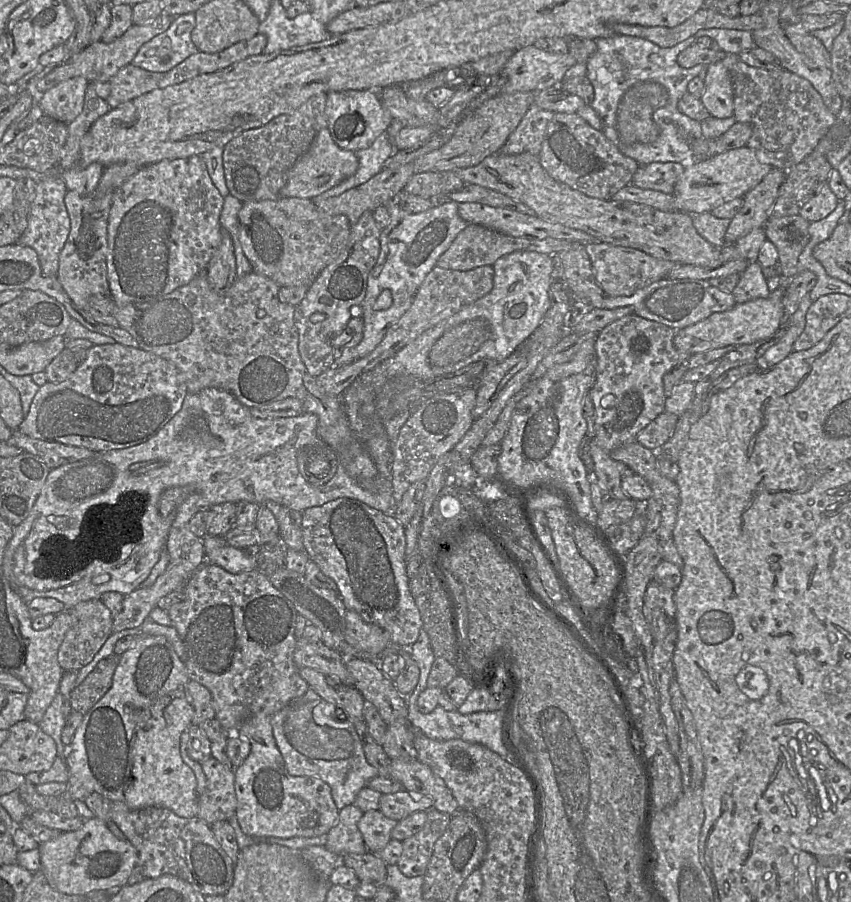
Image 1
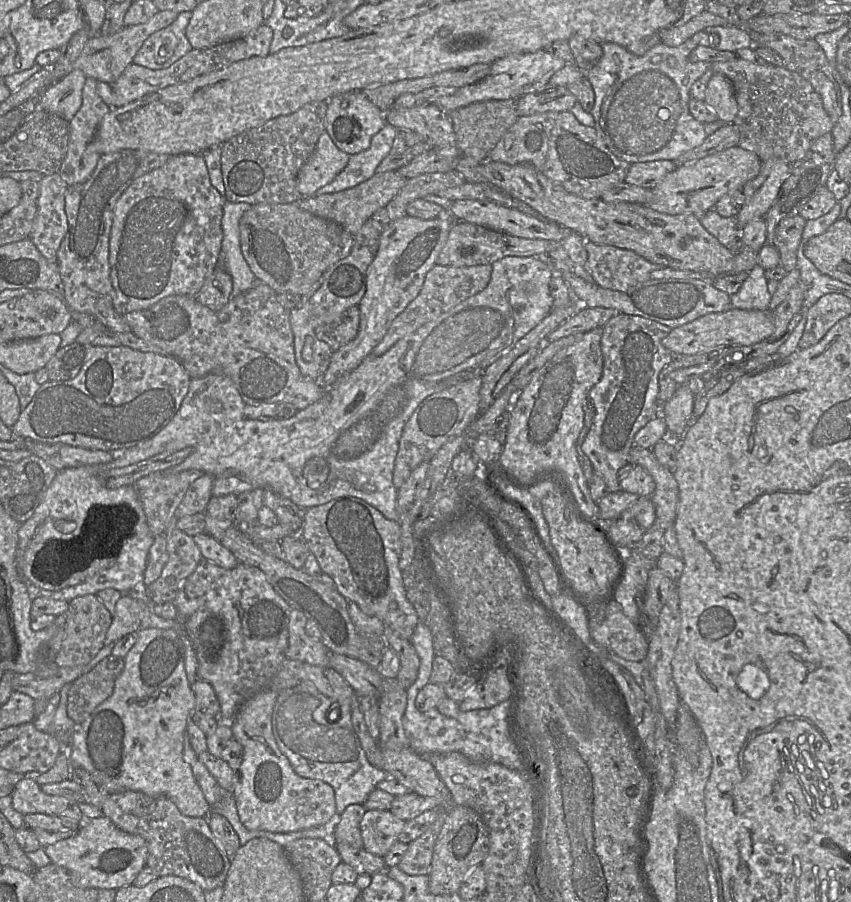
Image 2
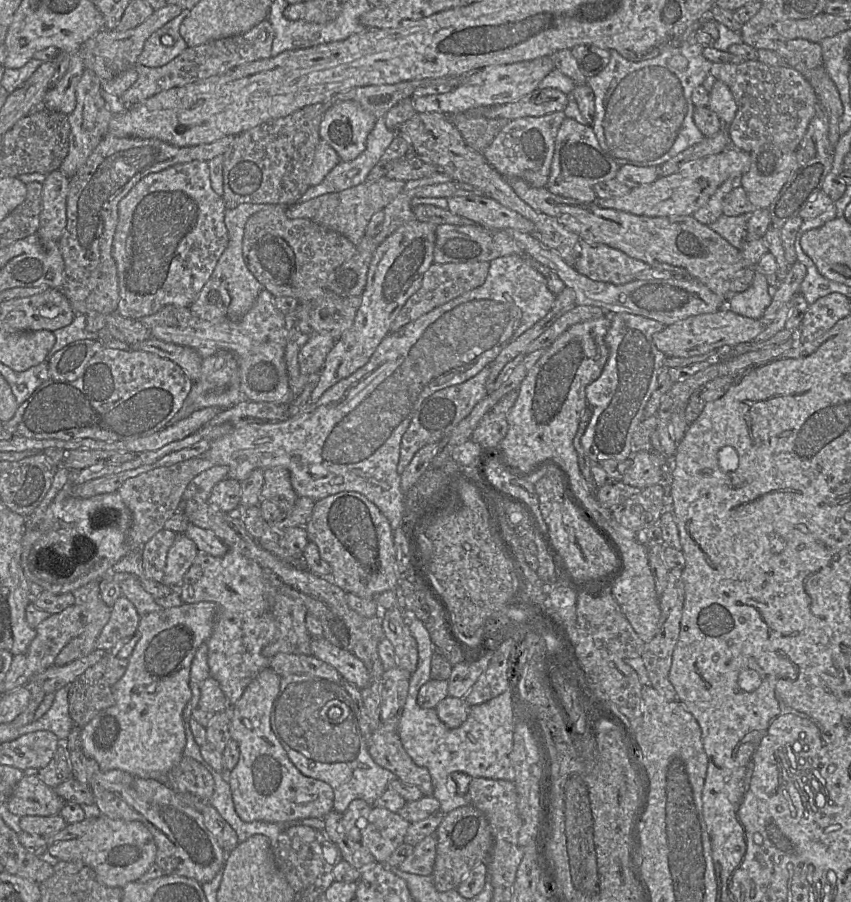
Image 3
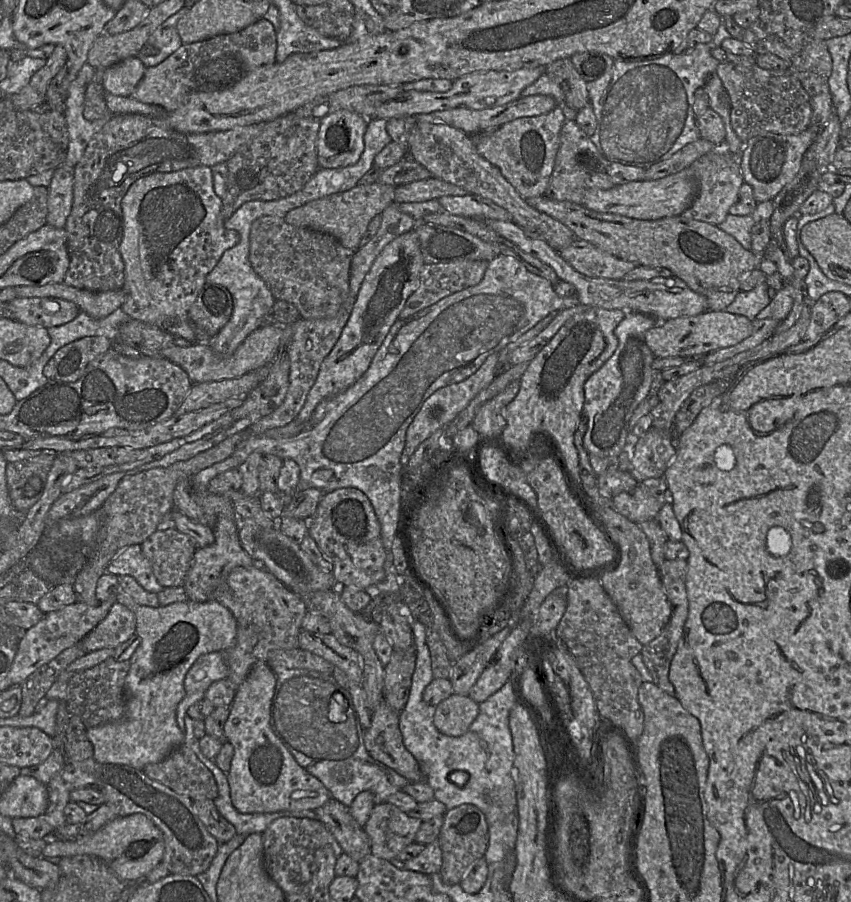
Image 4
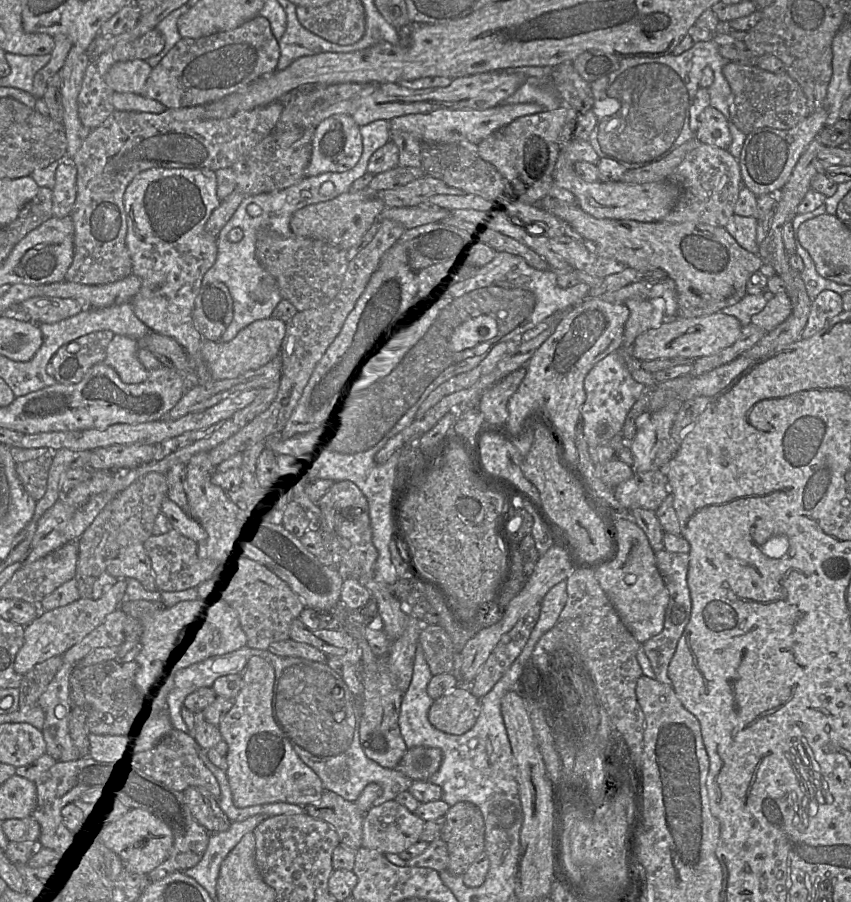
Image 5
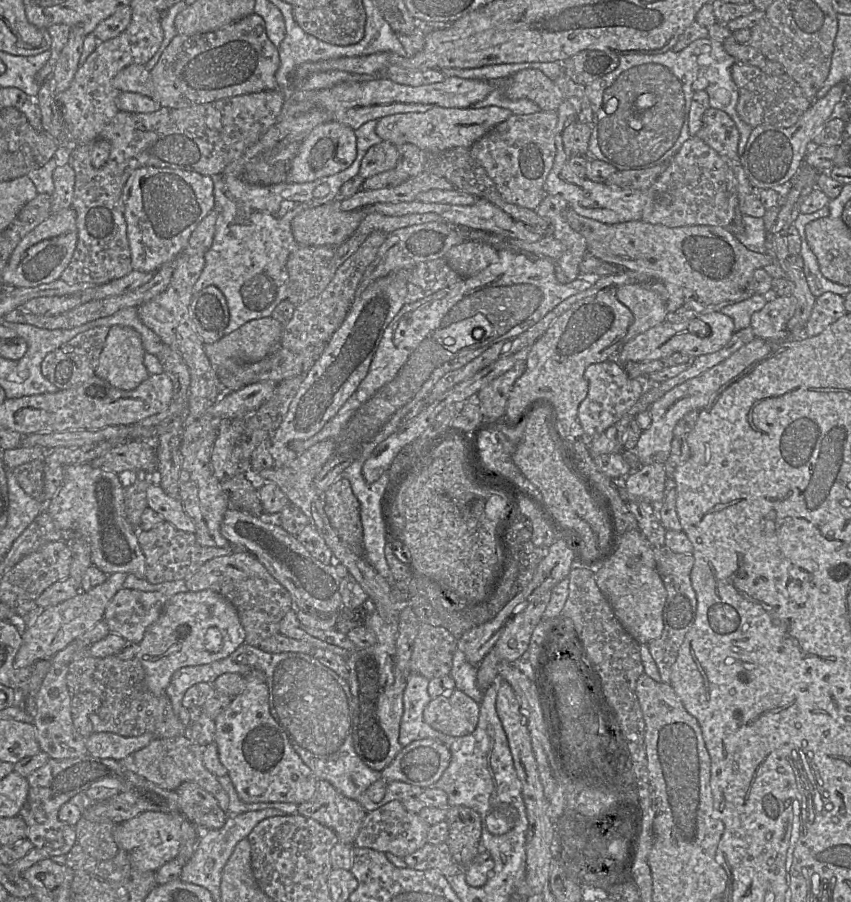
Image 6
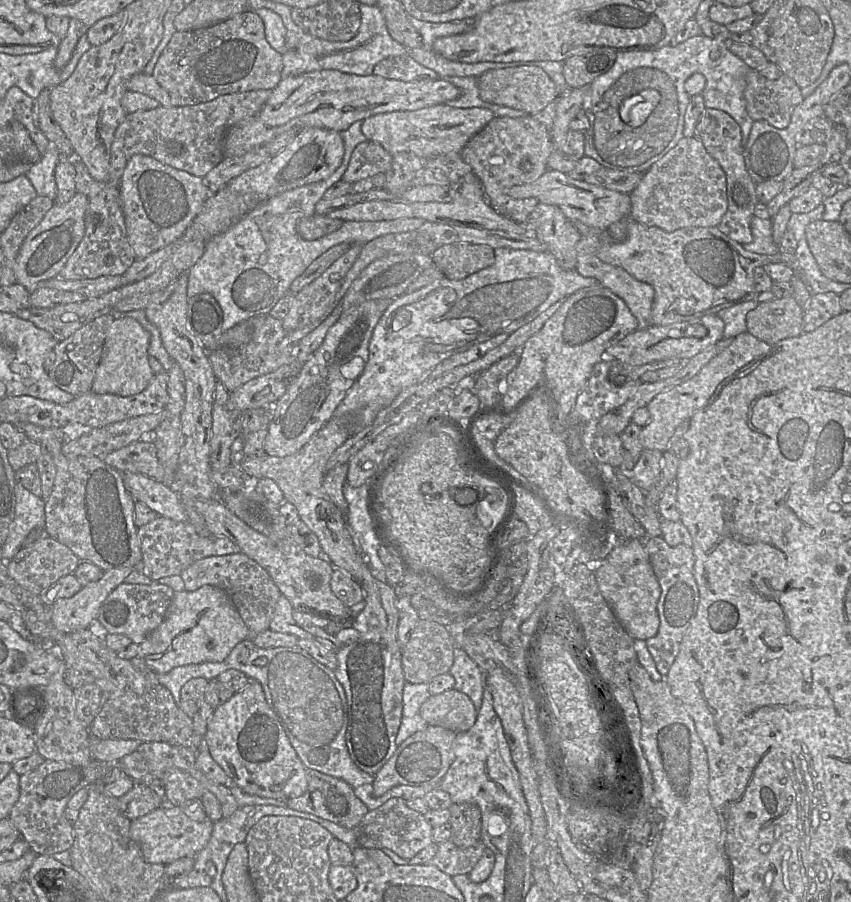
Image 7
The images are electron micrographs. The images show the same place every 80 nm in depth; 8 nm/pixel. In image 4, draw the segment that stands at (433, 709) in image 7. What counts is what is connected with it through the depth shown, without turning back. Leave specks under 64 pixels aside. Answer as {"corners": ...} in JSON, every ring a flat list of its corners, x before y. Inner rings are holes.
{"corners":[[452,693,435,706,433,723,443,734,458,737,465,734,479,713,479,704,468,695]]}

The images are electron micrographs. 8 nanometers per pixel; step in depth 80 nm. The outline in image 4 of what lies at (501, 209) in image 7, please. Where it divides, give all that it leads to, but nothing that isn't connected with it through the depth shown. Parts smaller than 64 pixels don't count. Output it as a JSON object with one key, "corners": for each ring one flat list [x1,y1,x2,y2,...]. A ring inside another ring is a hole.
{"corners":[[558,104,546,114,519,118,477,136,478,154,496,166,524,199,546,193,560,145,560,131,566,121,562,105]]}

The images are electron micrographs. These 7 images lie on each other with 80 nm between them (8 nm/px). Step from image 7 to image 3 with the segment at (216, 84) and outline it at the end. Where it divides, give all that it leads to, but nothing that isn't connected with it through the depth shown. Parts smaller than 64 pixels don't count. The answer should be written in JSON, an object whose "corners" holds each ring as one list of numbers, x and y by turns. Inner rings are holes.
{"corners":[[265,19,243,34,188,47,164,66,154,68,137,64,135,67,138,72,138,79,120,96,120,99,126,106,133,106,171,88,221,75,247,62,269,58,271,57,274,37,273,26]]}

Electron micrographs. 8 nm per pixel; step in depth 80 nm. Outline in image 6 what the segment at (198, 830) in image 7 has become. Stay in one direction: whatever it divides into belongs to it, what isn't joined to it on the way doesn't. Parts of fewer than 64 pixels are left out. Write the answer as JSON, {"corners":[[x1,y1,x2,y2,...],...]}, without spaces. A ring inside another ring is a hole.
{"corners":[[143,811,136,817,118,824,113,833,114,839,127,853,133,868,141,872,155,872,178,855,184,819,186,818,181,812]]}

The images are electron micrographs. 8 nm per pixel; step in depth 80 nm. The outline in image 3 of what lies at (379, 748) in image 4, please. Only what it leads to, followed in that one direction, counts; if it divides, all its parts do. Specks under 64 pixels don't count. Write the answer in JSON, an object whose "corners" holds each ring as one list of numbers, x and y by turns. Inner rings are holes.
{"corners":[[381,724,371,733,371,737,367,742,367,749,375,763,389,770,396,779,417,786,422,791,423,796,432,795,433,784,429,771,424,767,418,766,411,759,400,741,397,730,386,729,385,725]]}

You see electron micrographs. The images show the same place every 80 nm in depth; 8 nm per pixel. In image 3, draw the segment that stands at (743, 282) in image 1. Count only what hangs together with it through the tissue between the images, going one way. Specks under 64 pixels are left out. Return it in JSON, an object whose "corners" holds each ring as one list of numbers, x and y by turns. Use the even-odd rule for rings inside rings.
{"corners":[[756,269,751,286,744,292,731,294,725,307,736,314,759,320,772,301,768,286,766,275]]}

